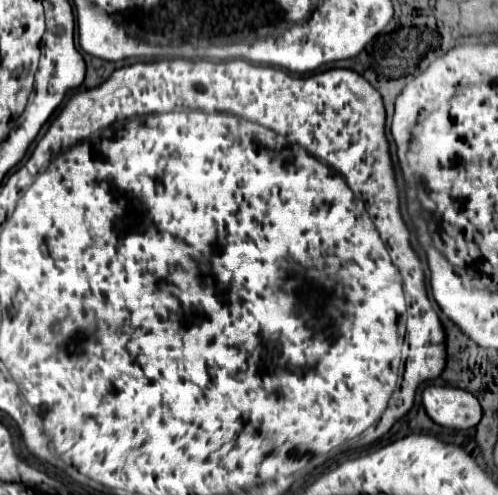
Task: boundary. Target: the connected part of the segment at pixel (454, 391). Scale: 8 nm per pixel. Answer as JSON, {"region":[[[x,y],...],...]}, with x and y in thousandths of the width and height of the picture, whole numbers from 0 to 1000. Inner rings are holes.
{"region":[[[855,782],[847,790],[847,818],[871,855],[904,867],[944,867],[968,842],[960,806],[920,782]]]}

